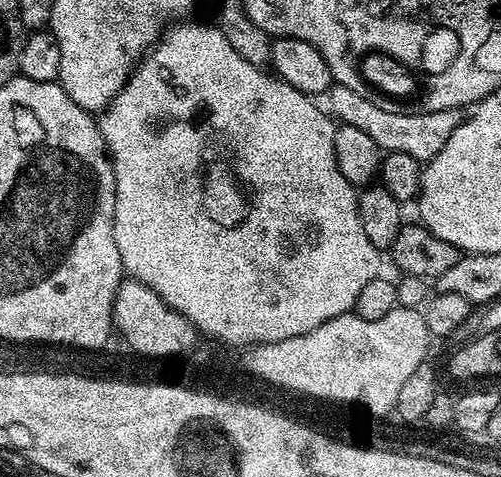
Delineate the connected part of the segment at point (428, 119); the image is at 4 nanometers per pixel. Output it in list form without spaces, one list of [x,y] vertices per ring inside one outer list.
[[[335,83],[328,89],[325,103],[330,114],[339,123],[354,125],[357,129],[362,129],[369,137],[373,137],[373,141],[376,142],[381,152],[407,153],[409,157],[420,161],[432,159],[443,148],[447,138],[458,129],[461,122],[458,110],[413,113],[412,115],[389,113],[381,109],[381,105],[372,105],[369,101],[365,101],[365,97],[353,93],[353,89],[345,89],[345,85],[340,83]]]

